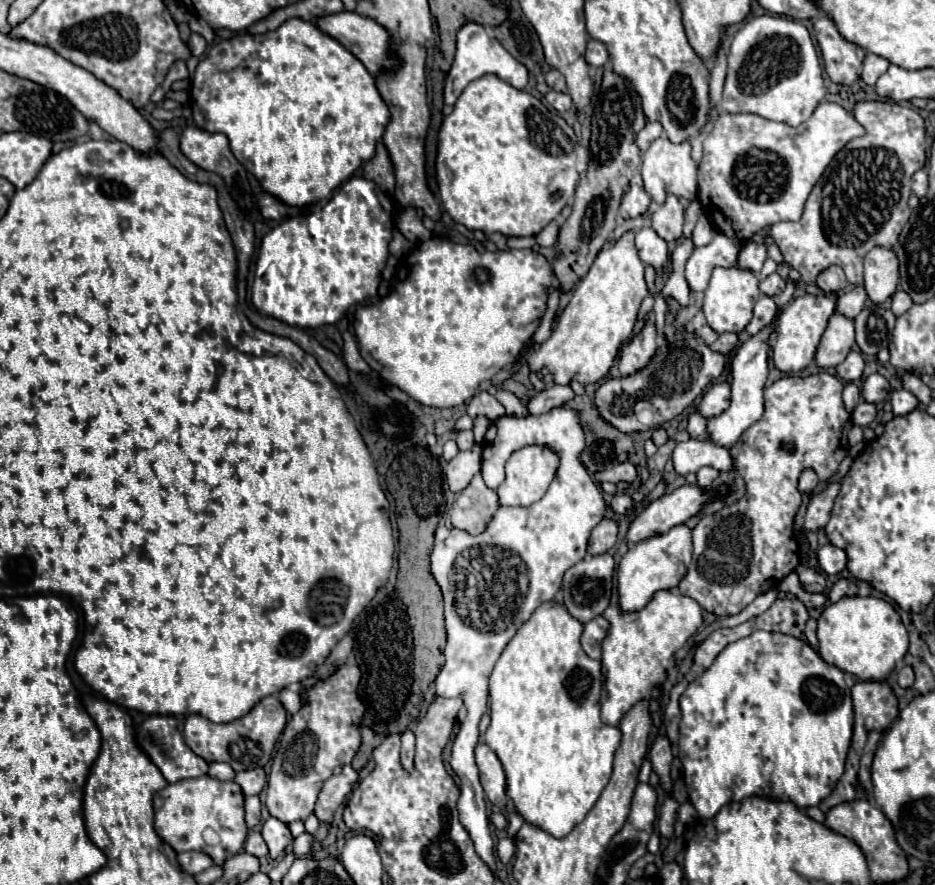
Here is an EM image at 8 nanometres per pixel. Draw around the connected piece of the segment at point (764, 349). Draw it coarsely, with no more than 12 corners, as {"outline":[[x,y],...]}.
{"outline":[[773,322],[731,360],[731,404],[707,420],[723,448],[761,418]]}

